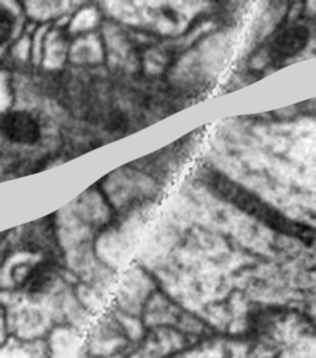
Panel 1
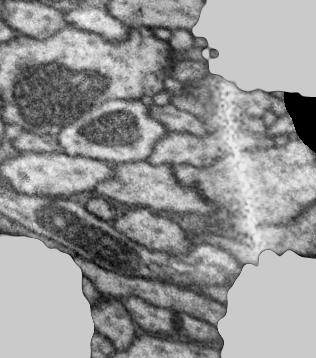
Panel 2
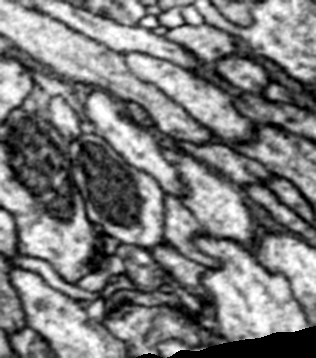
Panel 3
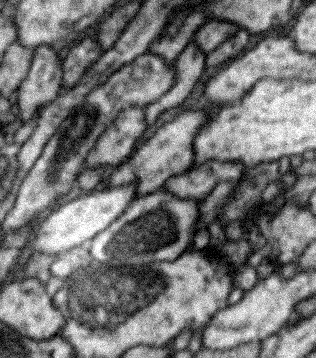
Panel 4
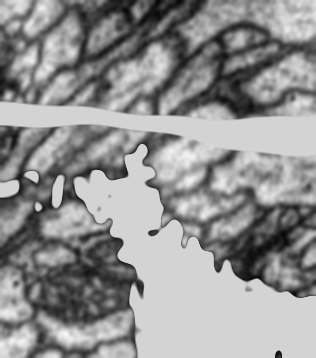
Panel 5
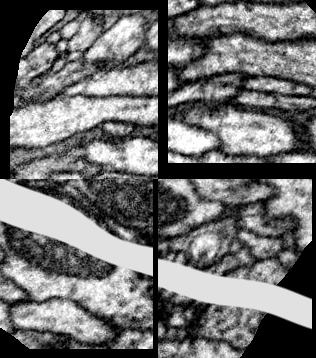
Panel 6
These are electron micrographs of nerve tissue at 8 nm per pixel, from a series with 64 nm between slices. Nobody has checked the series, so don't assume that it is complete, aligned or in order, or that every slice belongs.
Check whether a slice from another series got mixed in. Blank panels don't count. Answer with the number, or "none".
1

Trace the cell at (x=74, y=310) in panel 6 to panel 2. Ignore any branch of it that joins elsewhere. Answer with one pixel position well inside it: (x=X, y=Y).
(x=32, y=17)

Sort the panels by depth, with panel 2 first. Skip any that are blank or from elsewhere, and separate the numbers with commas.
2, 4, 5, 3, 6

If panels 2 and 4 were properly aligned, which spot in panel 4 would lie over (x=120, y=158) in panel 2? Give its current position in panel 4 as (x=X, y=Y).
(x=132, y=209)

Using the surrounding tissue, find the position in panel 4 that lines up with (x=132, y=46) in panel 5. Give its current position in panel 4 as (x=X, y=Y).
(x=103, y=75)

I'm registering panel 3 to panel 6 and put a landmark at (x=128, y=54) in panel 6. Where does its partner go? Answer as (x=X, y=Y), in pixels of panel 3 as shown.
(x=192, y=60)

